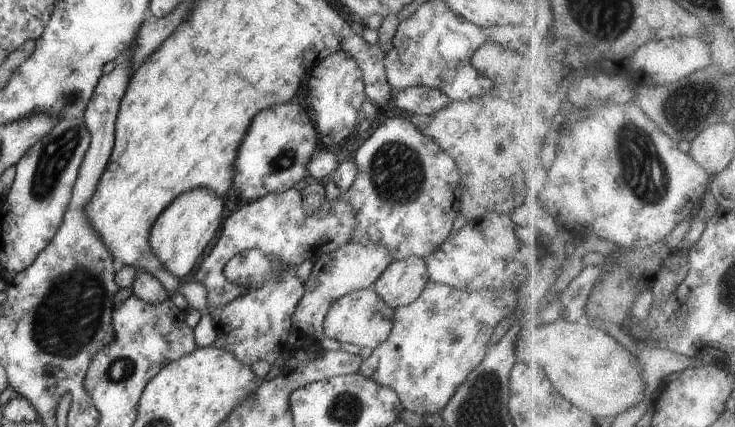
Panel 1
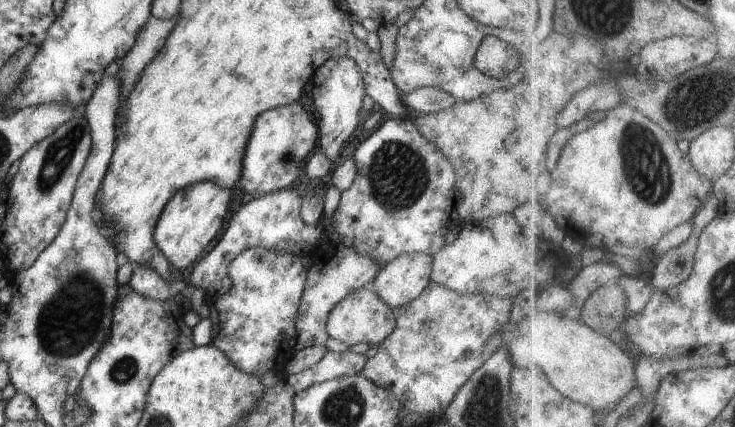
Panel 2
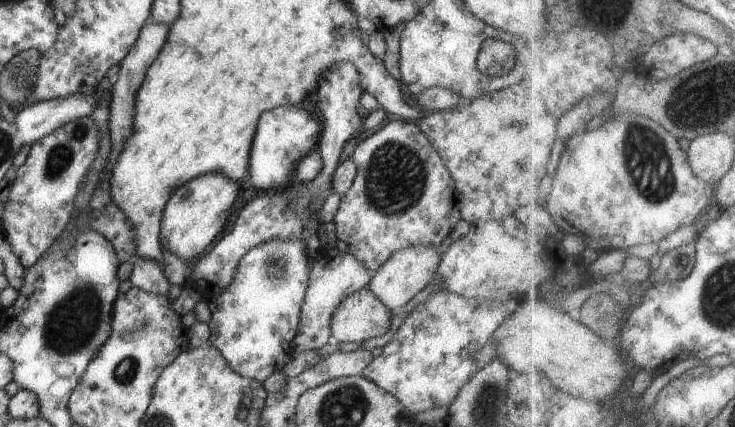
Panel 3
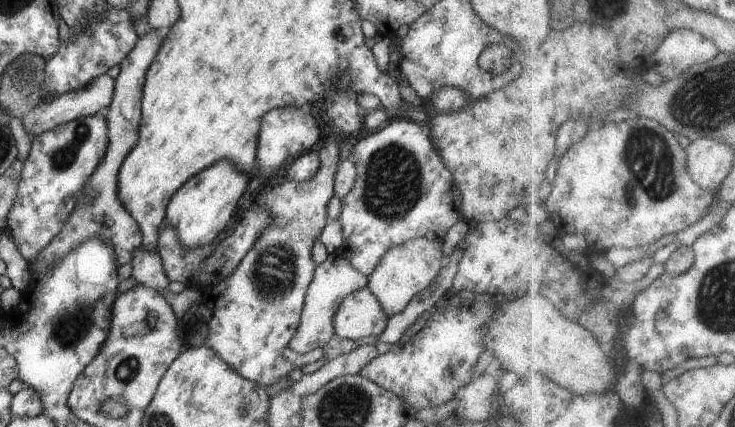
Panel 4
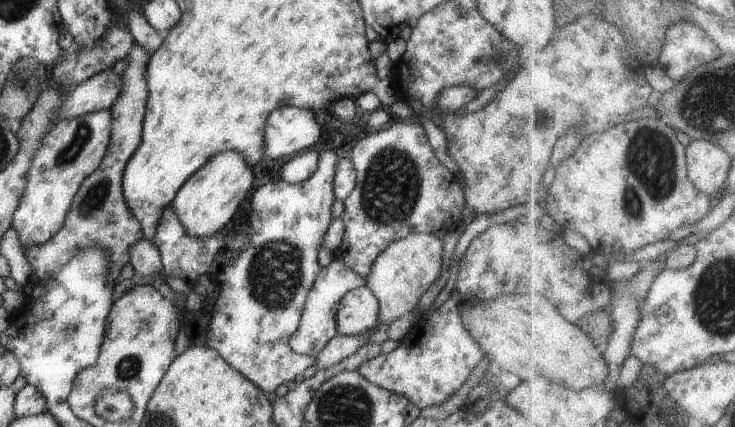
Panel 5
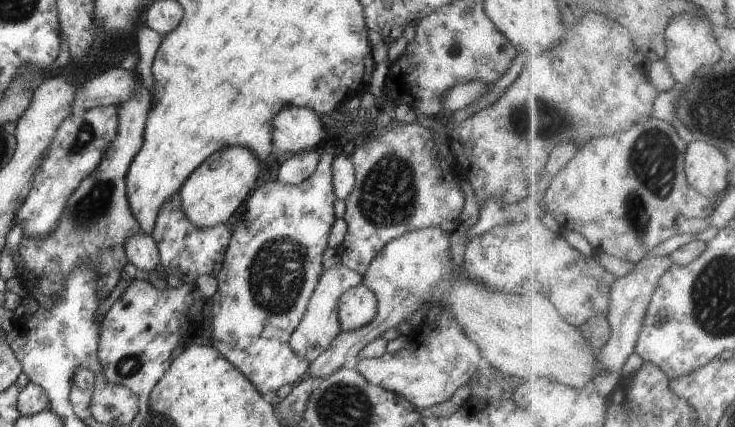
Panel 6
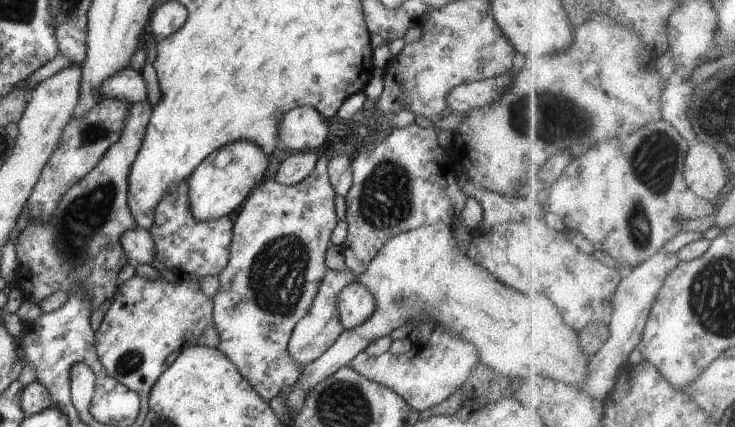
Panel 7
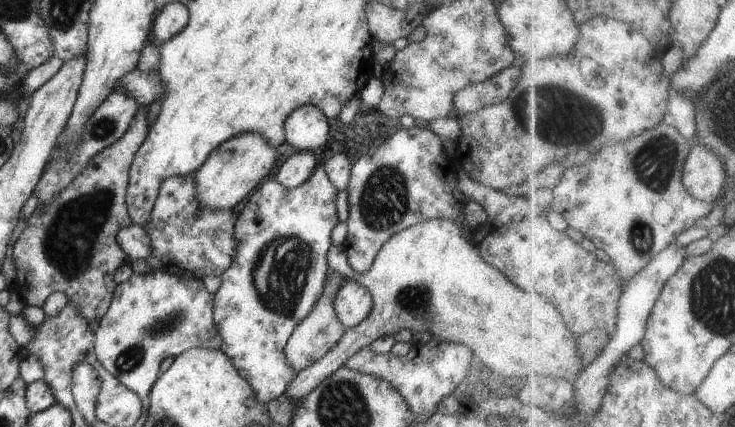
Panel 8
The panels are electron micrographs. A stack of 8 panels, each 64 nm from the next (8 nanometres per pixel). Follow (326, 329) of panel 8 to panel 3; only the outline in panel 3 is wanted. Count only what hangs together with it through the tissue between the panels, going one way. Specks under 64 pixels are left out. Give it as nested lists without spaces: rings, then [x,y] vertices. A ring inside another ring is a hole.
[[[336,248],[325,250],[319,261],[312,261],[309,272],[309,283],[301,306],[298,334],[289,342],[291,349],[298,355],[304,350],[320,349],[332,341],[331,316],[349,294],[368,286],[373,272],[356,260],[350,253],[341,253]]]

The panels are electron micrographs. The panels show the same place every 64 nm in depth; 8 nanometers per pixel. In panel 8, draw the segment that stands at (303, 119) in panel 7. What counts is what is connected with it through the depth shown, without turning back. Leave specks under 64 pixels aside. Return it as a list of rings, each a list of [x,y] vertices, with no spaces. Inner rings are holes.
[[[304,105],[285,118],[285,141],[301,151],[318,150],[328,142],[328,120],[314,105]]]

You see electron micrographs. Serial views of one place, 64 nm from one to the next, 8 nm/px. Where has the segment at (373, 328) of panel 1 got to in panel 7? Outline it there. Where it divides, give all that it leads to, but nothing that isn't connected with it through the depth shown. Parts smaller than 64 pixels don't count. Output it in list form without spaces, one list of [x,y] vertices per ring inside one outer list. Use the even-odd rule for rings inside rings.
[[[354,281],[338,293],[336,308],[342,326],[350,329],[366,322],[372,316],[376,301],[365,286]]]

